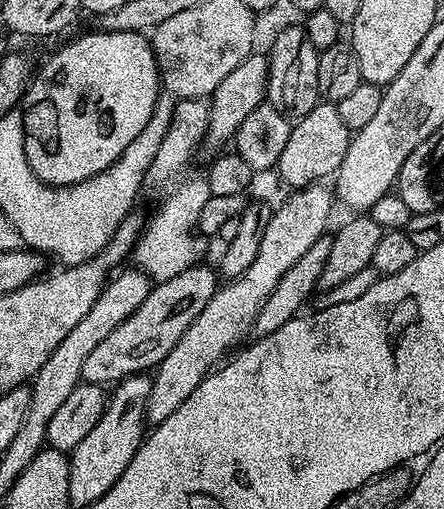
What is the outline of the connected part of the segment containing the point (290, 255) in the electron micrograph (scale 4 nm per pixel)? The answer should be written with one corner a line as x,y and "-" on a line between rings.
319,183
293,190
287,201
273,210
264,231
263,242
260,243
251,266
240,277
219,286
212,299
208,299
204,311
200,311
200,315
192,319
188,331
180,335
176,347
172,347
172,351
168,351
165,359
157,365
148,391
147,426
164,423
164,419
168,419
168,415
172,415
172,411
176,411
176,407
180,407
180,403
184,403
184,399
188,399
188,395
196,391
206,374
223,360
225,351
234,344
237,346
240,343
238,341
246,333
249,334
263,301
275,290
285,271
312,247
316,239
327,232
332,203
334,204
333,190

